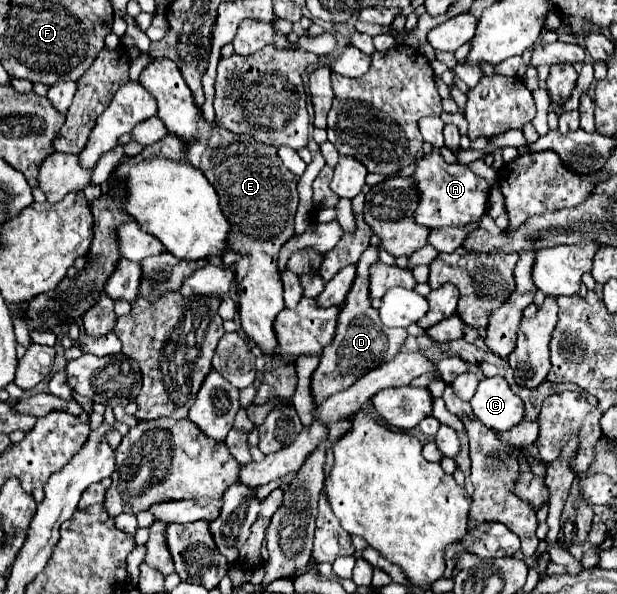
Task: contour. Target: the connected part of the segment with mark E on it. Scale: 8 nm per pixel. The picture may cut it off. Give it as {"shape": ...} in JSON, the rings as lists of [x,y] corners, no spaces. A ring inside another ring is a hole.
{"shape":[[[152,60],[140,74],[140,84],[156,98],[156,116],[164,122],[166,130],[186,142],[186,160],[202,170],[218,192],[222,214],[232,226],[226,238],[226,250],[240,254],[240,260],[230,268],[238,284],[242,330],[266,354],[274,354],[274,320],[284,308],[278,252],[294,234],[296,186],[300,176],[284,168],[274,146],[256,142],[250,134],[234,134],[218,124],[206,122],[172,60]]]}

